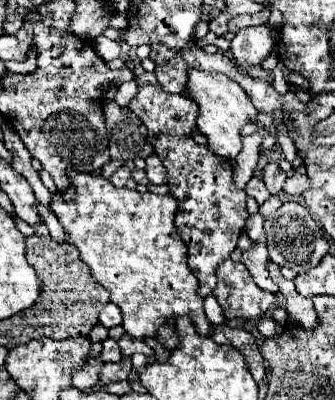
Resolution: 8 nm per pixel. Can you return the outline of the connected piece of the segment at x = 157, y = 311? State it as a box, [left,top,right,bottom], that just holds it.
[51,168,211,340]

